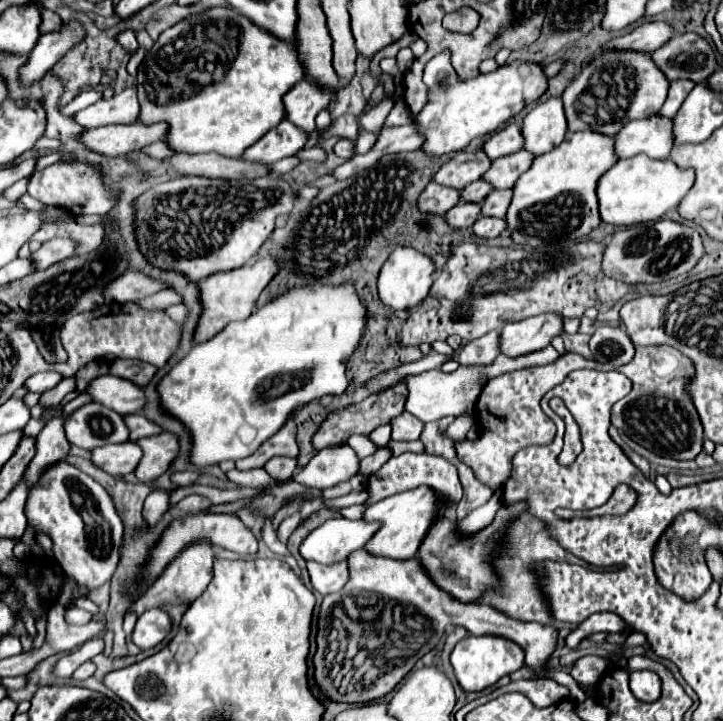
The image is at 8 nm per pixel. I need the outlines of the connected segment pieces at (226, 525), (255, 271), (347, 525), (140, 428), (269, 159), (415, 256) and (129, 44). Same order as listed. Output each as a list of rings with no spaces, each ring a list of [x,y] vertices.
[[[199,513],[199,515],[189,515],[189,517],[183,517],[183,519],[175,519],[163,533],[161,541],[157,543],[157,547],[153,549],[153,555],[151,555],[151,561],[145,569],[145,575],[147,577],[157,577],[165,565],[183,551],[183,547],[195,539],[207,539],[223,549],[229,549],[229,551],[235,551],[239,555],[253,555],[257,553],[259,549],[259,543],[255,539],[255,535],[251,533],[249,527],[245,527],[245,523],[237,517],[237,515],[231,515],[231,513]]]
[[[259,257],[253,263],[247,263],[243,267],[215,273],[201,281],[201,303],[203,303],[203,315],[199,319],[199,327],[195,333],[195,341],[203,343],[217,335],[221,329],[225,329],[231,321],[243,321],[247,319],[253,309],[255,301],[261,295],[261,291],[269,285],[269,281],[279,273],[279,263],[275,257]]]
[[[329,519],[301,543],[301,555],[305,561],[339,563],[347,559],[349,553],[361,549],[373,531],[377,531],[377,523]]]
[[[135,413],[135,415],[127,415],[125,417],[127,421],[127,425],[129,425],[129,433],[131,433],[131,441],[137,441],[137,439],[143,439],[143,437],[151,437],[151,435],[159,435],[163,429],[157,425],[157,423],[153,423],[153,421],[149,421],[145,415],[141,415],[141,413]]]
[[[283,119],[277,127],[273,127],[273,131],[269,131],[269,135],[261,137],[253,147],[249,147],[243,159],[271,165],[283,157],[299,153],[305,147],[307,139],[309,139],[309,133],[301,131],[299,127]]]
[[[397,247],[389,259],[385,261],[381,275],[379,275],[379,297],[385,305],[391,309],[411,309],[419,305],[427,295],[433,285],[433,273],[435,273],[435,263],[429,259],[429,255],[421,255],[419,251],[413,251],[413,247]]]
[[[131,29],[121,31],[121,33],[115,37],[115,41],[117,41],[123,49],[127,49],[129,53],[133,53],[133,51],[139,47],[139,43],[137,43],[137,39],[135,39],[135,31],[131,31]]]

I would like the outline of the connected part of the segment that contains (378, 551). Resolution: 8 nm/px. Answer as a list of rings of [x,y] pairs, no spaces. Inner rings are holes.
[[[421,485],[391,497],[385,497],[377,503],[373,503],[367,511],[365,511],[365,521],[381,521],[383,527],[373,535],[373,539],[365,545],[367,551],[371,551],[373,555],[383,555],[389,559],[411,559],[413,555],[417,555],[421,541],[425,539],[425,535],[429,533],[429,529],[433,527],[433,523],[445,515],[445,511],[451,507],[449,501],[445,501],[441,495],[437,495],[431,487]]]

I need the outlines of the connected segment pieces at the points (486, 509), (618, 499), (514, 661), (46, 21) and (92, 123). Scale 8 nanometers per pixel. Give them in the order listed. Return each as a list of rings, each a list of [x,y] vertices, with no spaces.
[[[501,489],[489,499],[489,503],[485,503],[483,507],[477,507],[475,511],[471,511],[463,521],[457,521],[457,527],[461,533],[477,533],[481,529],[485,529],[495,513],[501,509]]]
[[[619,485],[619,487],[613,491],[611,499],[609,499],[605,505],[601,505],[599,509],[593,509],[591,515],[627,513],[633,508],[636,501],[637,495],[635,495],[635,491],[633,491],[632,488],[627,487],[627,485]]]
[[[467,635],[465,639],[461,639],[455,645],[455,649],[451,653],[451,663],[453,663],[459,685],[467,693],[479,693],[479,691],[495,685],[501,677],[519,671],[525,665],[525,651],[517,643],[495,637],[495,635],[479,635],[479,637]]]
[[[45,9],[45,13],[43,13],[43,23],[41,23],[41,33],[57,31],[57,29],[59,29],[59,25],[61,25],[61,19],[59,19],[53,11]]]
[[[127,87],[119,95],[103,99],[87,109],[75,113],[75,121],[81,127],[101,127],[101,125],[115,125],[115,123],[135,123],[141,107],[137,103],[137,89]]]

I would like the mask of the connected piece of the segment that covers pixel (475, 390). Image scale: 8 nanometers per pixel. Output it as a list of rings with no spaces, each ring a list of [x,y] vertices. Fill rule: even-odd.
[[[549,345],[541,351],[535,351],[535,353],[529,353],[529,355],[523,355],[523,357],[517,357],[517,359],[511,359],[511,357],[505,357],[505,355],[499,355],[491,365],[487,367],[459,367],[457,371],[453,371],[451,375],[445,375],[443,371],[425,371],[425,373],[419,373],[419,375],[411,375],[411,377],[405,377],[403,381],[408,386],[408,404],[405,404],[405,410],[415,417],[419,417],[423,423],[429,423],[429,421],[437,421],[441,417],[447,417],[447,415],[465,415],[469,409],[475,407],[475,401],[481,393],[481,387],[487,379],[493,379],[501,373],[509,373],[509,371],[517,371],[517,369],[525,369],[525,367],[533,367],[533,365],[549,365],[553,363],[555,359],[559,357],[559,353]]]

